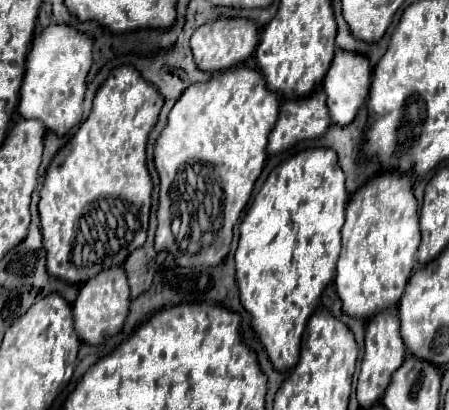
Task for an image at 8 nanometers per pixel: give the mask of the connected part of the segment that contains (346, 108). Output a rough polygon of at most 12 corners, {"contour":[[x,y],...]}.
{"contour":[[337,50],[323,80],[333,124],[347,126],[371,86],[361,52]]}

